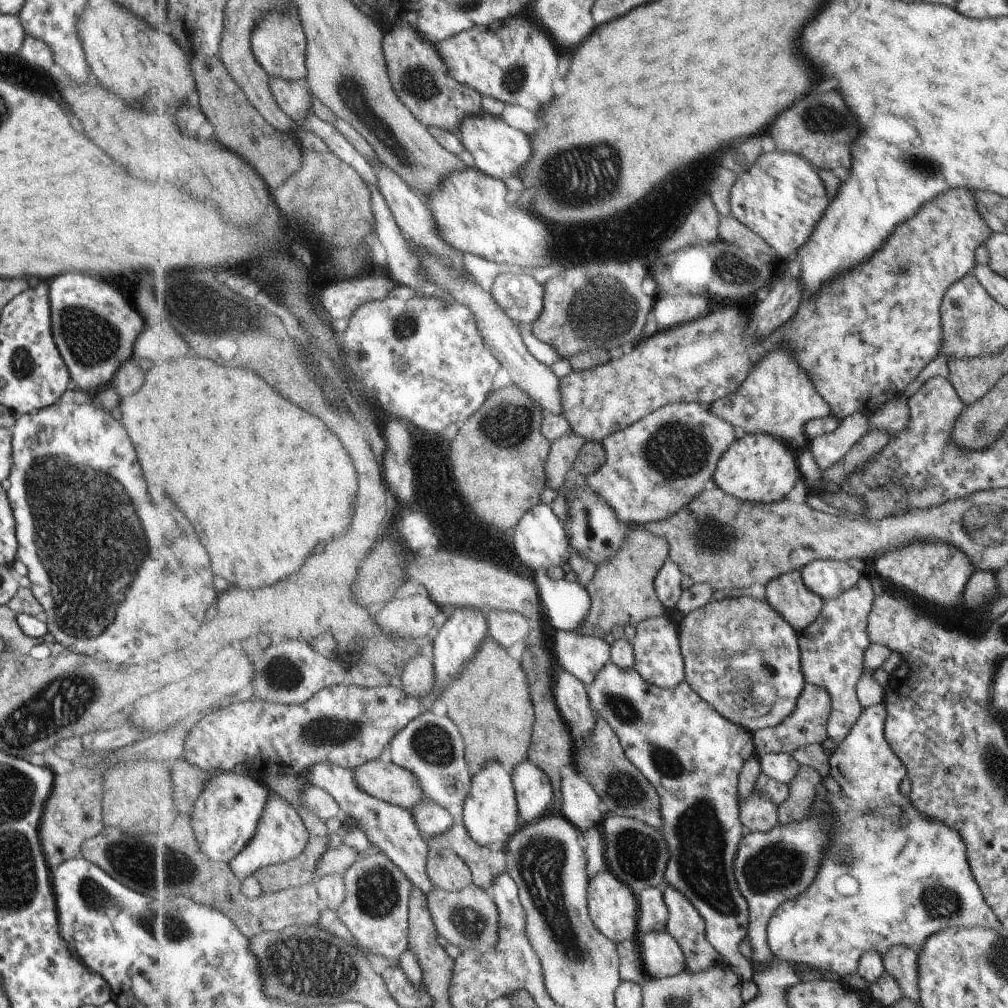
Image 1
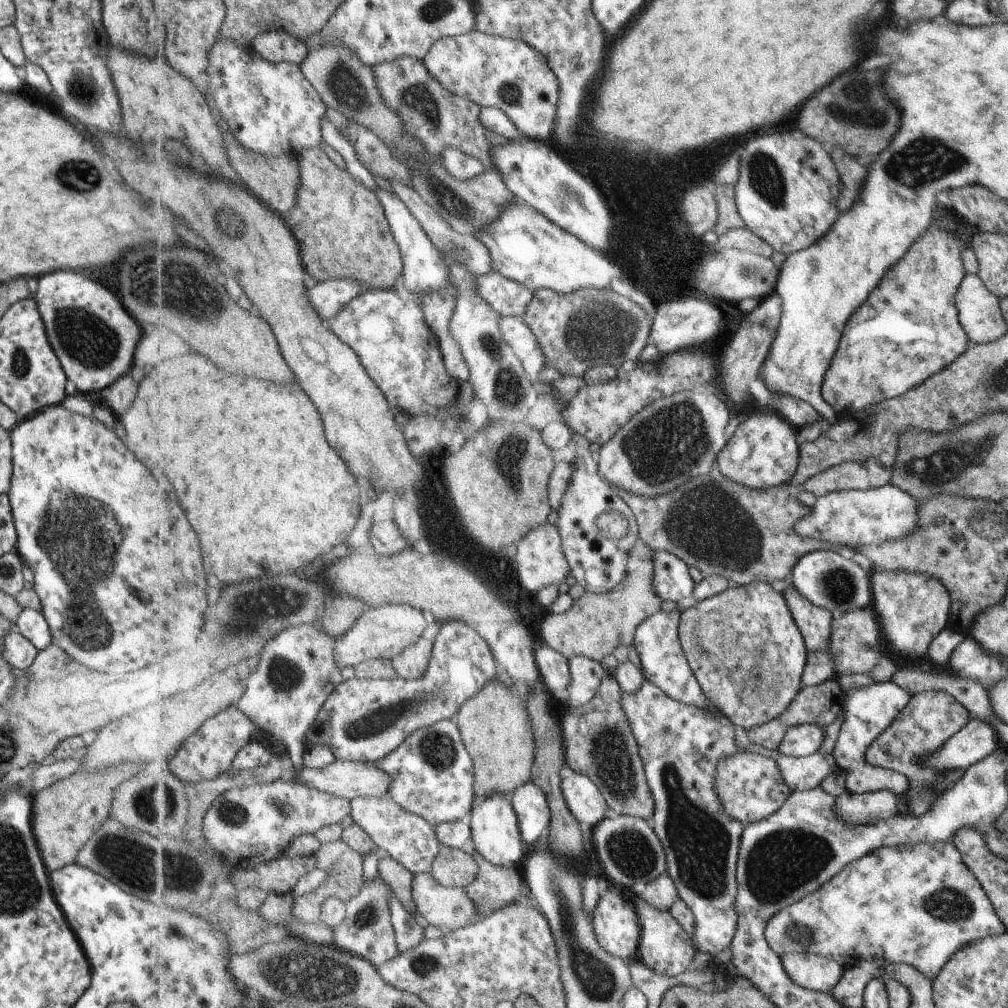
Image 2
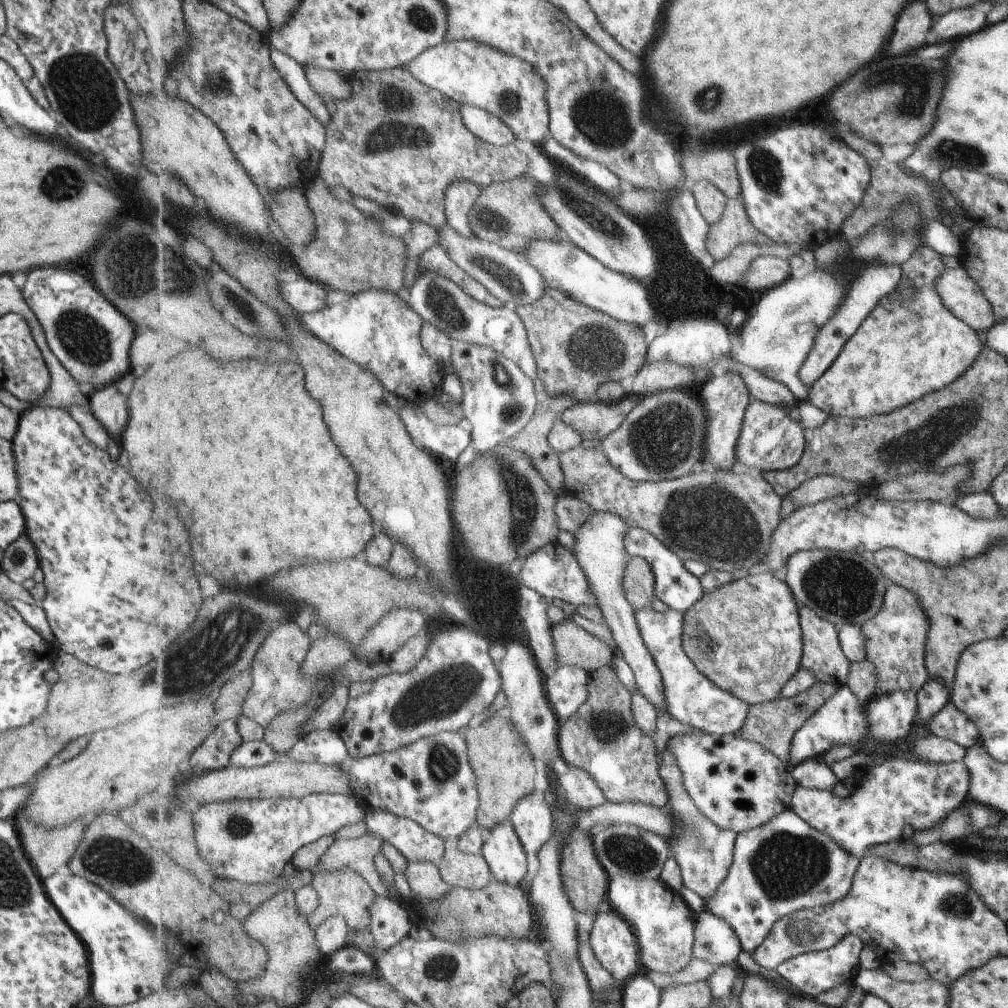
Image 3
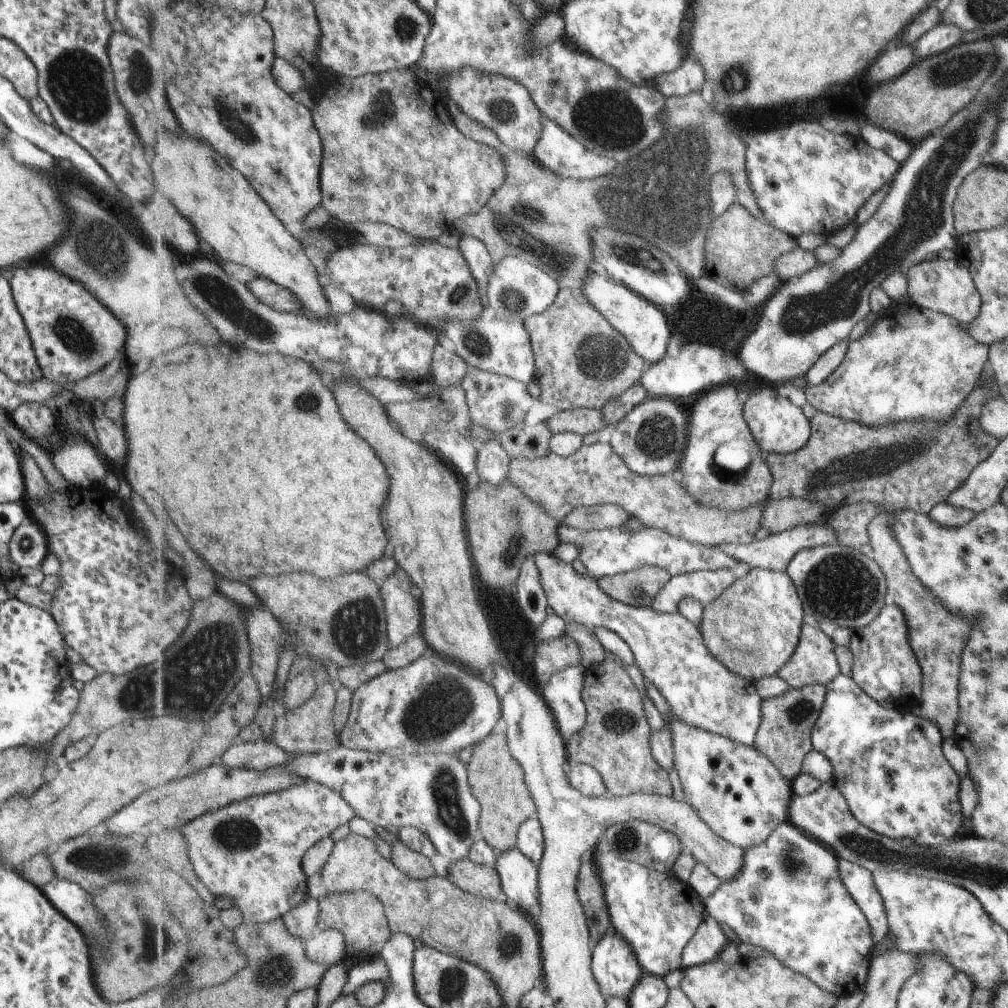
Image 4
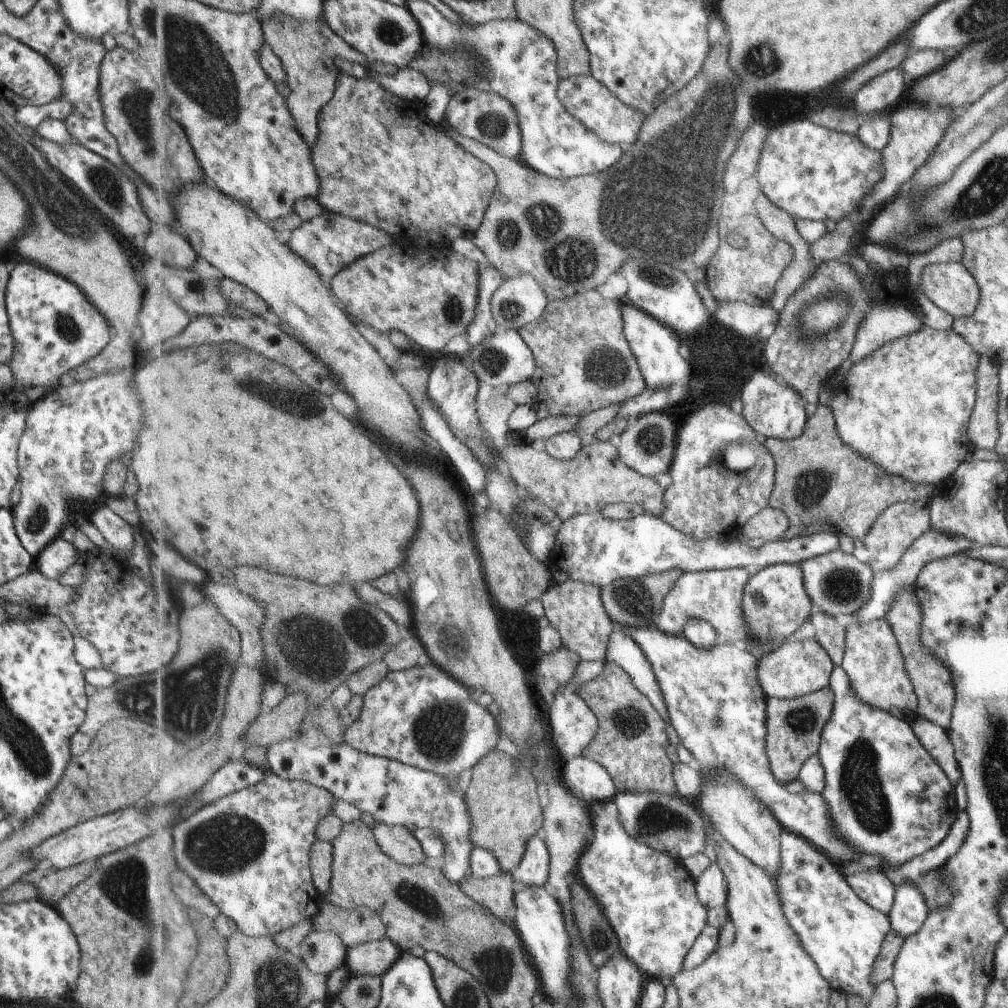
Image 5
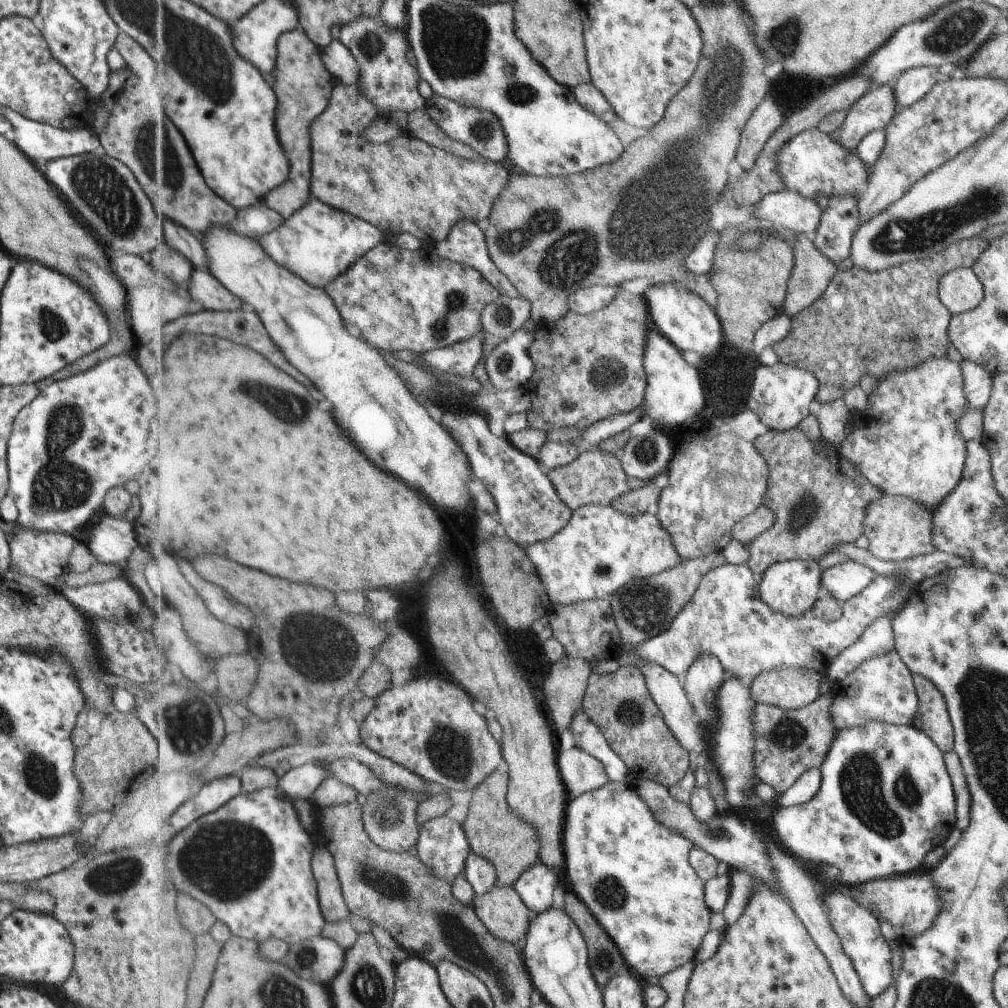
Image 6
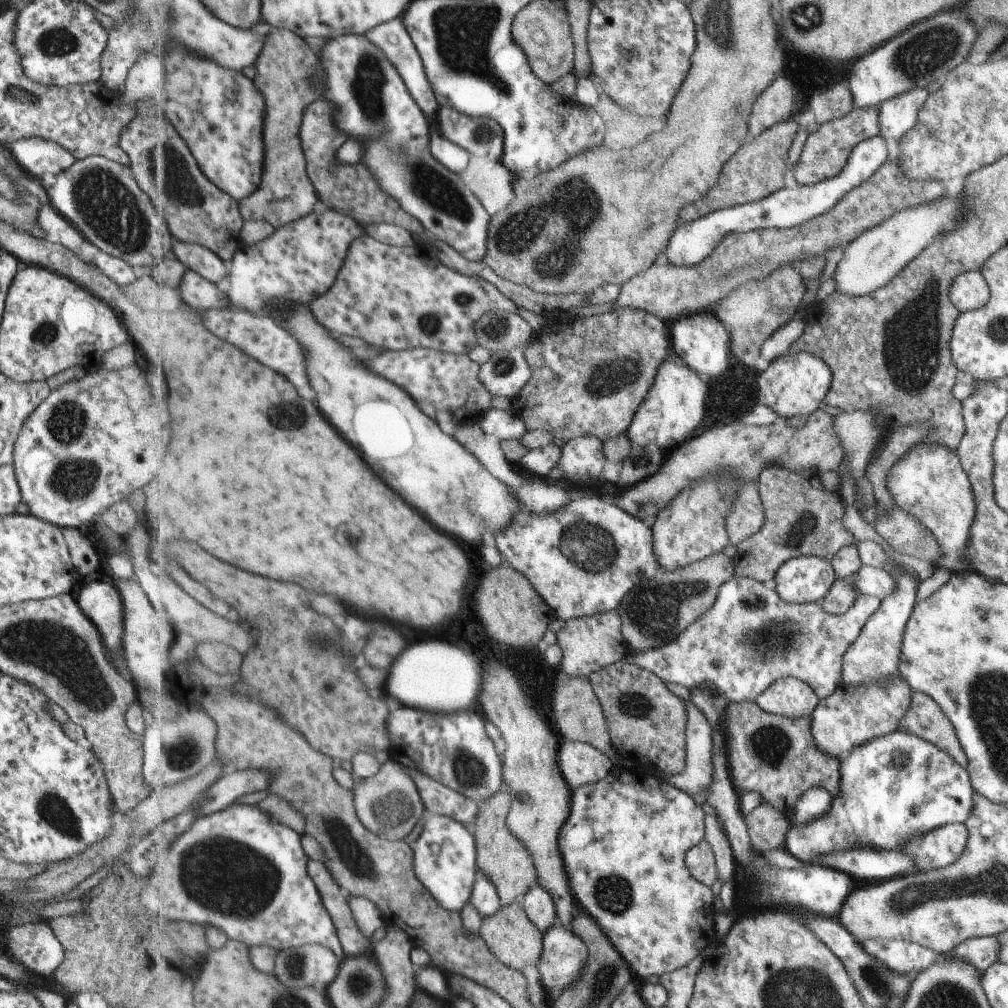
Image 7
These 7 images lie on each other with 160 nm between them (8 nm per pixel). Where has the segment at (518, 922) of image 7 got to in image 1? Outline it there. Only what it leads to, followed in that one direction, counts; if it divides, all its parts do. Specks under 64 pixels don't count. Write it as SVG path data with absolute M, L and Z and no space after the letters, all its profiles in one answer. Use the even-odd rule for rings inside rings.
M431 848L427 872L437 889L459 891L471 885L471 870L451 849Z

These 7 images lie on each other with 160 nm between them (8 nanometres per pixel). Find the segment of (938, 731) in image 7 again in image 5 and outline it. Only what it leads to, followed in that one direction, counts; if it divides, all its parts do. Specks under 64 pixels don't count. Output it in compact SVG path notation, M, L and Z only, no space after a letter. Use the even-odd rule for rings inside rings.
M913 587L903 589L885 616L890 624L904 660L904 669L910 678L916 696L915 716L923 717L947 731L954 703L954 686L949 669L935 655L928 653L920 641L922 609Z

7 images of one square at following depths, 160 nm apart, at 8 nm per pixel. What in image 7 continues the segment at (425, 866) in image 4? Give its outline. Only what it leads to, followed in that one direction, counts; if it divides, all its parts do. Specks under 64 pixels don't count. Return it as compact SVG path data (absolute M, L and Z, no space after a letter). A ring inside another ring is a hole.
M387 760L378 775L363 778L353 788L355 808L363 825L383 839L394 842L403 842L403 838L413 832L415 824L427 813L419 788L407 769L397 761Z

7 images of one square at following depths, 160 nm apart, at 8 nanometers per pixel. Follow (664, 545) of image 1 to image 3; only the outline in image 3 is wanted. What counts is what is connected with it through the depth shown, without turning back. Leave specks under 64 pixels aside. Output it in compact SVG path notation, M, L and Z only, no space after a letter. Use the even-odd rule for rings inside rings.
M631 555L624 576L624 589L635 611L649 607L654 601L655 581L651 563L643 557ZM565 619L563 623L552 625L552 635L560 667L575 665L591 673L613 662L613 650L575 622Z

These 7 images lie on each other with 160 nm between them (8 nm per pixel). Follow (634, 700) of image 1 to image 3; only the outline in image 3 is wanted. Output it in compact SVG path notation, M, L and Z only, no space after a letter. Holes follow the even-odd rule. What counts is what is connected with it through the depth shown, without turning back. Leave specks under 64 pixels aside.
M669 738L658 762L659 772L670 798L668 808L674 818L678 819L678 826L682 827L682 833L675 833L675 838L669 842L671 855L677 859L681 867L685 886L697 893L704 900L706 907L707 901L718 893L719 887L730 873L730 868L734 864L734 848L739 834L736 830L721 828L699 810L684 783L684 774L676 756L669 748ZM704 909L698 914L694 938L694 957L711 963L715 968L735 963L742 946L731 923Z

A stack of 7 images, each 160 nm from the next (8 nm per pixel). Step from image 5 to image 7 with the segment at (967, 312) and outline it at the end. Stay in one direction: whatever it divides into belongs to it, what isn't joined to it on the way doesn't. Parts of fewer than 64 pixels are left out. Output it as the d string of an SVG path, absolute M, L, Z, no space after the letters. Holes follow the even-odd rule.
M967 271L954 278L949 298L959 312L973 311L990 300L990 288L980 271Z

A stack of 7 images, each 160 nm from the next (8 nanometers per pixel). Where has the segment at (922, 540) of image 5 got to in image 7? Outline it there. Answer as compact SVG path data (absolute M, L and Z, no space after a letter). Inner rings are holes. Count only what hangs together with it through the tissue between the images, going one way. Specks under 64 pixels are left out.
M733 577L719 590L719 600L710 612L689 626L679 640L665 644L647 652L635 651L627 655L627 662L635 662L637 666L655 672L664 682L683 685L687 689L713 686L719 696L719 706L725 708L731 703L756 701L765 694L775 682L781 678L799 678L813 687L819 699L830 697L841 685L841 662L849 644L857 638L866 622L880 608L881 600L871 595L855 598L853 606L844 614L830 614L821 603L794 604L786 602L775 587L767 587L765 583L753 578Z

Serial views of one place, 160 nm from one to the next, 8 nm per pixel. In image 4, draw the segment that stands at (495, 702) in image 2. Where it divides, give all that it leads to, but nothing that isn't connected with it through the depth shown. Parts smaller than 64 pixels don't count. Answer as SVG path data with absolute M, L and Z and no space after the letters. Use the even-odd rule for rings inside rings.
M495 732L475 745L468 760L470 785L475 798L482 803L481 837L498 852L517 847L518 828L531 817L538 816L538 806L526 781L522 764L513 756L506 733Z

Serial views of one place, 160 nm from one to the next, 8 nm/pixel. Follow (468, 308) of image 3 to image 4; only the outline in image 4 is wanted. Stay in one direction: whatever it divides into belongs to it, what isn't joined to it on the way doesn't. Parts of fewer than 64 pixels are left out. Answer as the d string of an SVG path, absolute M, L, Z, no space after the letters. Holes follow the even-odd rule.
M491 307L481 312L481 316L471 320L447 321L446 325L439 325L438 330L455 344L455 351L459 353L469 365L478 369L507 375L525 384L535 381L536 358L525 320L519 318L500 317Z

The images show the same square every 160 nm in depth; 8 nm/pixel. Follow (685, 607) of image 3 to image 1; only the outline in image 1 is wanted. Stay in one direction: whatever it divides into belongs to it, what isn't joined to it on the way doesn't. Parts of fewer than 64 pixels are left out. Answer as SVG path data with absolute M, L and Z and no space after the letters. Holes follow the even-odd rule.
M670 558L665 561L662 569L658 572L655 579L656 590L663 604L675 610L682 592L681 582L683 582L683 573L678 564L675 564Z

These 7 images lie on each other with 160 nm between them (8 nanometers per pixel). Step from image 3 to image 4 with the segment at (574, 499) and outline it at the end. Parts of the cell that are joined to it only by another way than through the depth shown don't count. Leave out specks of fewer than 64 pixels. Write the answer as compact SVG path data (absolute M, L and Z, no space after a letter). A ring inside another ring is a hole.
M595 505L575 510L562 524L577 530L603 530L622 526L629 520L633 520L633 516L617 505Z

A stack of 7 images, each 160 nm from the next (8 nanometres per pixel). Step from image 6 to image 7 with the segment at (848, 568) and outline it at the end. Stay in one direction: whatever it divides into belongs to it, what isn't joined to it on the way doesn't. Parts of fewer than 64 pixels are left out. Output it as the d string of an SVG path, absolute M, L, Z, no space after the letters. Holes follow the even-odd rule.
M863 565L859 570L853 572L849 578L857 592L861 592L863 595L871 595L879 600L889 596L895 588L891 572L886 572L885 569Z

